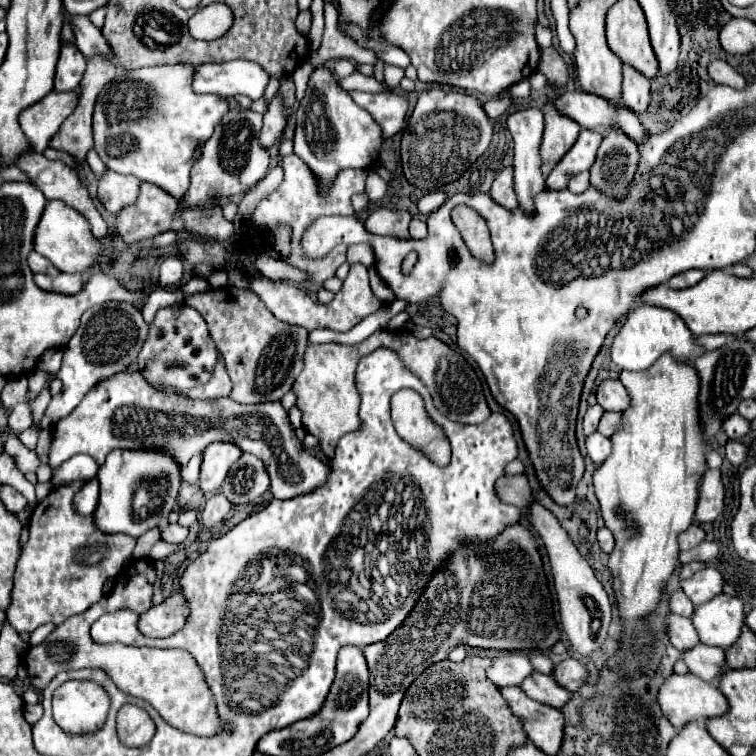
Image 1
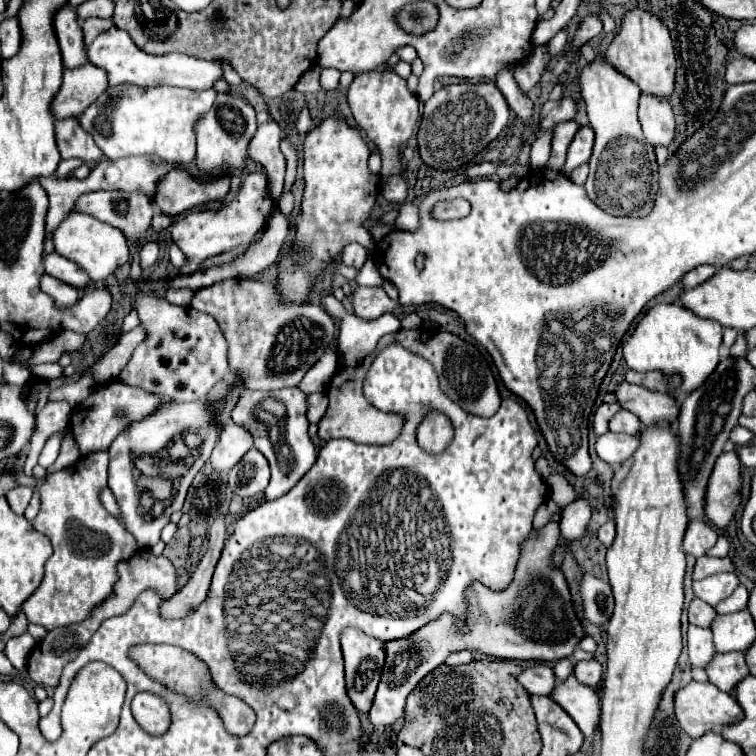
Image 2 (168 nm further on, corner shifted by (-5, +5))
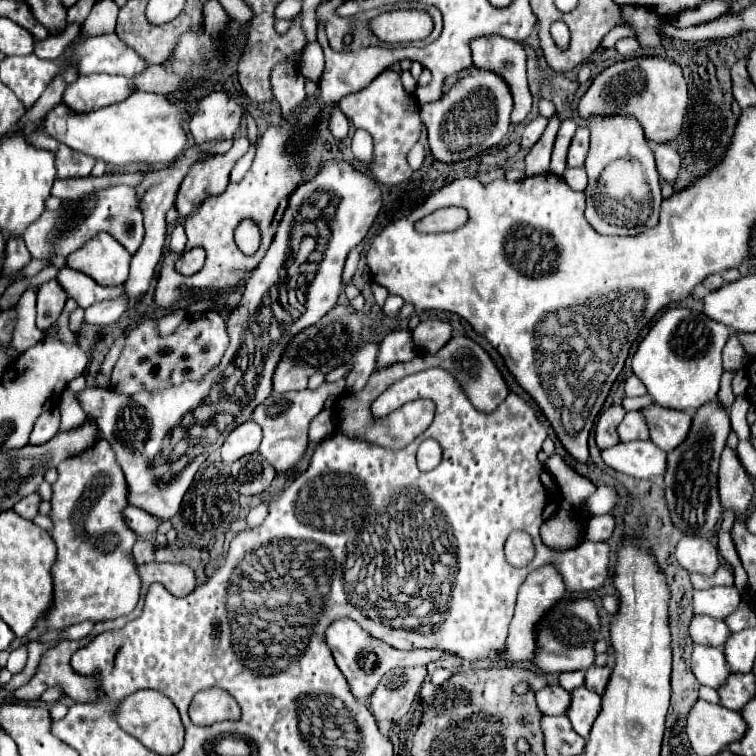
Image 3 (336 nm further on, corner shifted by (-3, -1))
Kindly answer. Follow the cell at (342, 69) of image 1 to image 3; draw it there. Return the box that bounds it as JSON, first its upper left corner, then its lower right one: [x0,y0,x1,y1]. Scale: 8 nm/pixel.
[328,103,348,139]

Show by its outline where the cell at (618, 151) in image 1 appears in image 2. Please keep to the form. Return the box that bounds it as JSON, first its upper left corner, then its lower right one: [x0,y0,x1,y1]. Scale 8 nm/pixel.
[580,59,658,217]

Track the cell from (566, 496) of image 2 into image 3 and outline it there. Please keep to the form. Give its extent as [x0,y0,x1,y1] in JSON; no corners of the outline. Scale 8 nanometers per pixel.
[546,455,596,511]

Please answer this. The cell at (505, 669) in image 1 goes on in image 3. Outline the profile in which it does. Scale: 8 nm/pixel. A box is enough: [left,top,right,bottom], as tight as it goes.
[536,685,570,715]

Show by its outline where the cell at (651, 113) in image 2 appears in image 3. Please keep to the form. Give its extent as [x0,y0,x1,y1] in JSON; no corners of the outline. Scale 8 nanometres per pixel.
[654,143,680,183]

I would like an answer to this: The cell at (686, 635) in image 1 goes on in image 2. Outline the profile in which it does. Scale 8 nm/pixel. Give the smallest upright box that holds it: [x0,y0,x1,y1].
[688,625,718,669]

